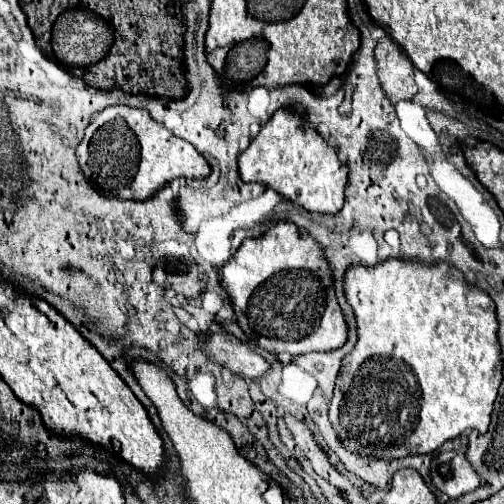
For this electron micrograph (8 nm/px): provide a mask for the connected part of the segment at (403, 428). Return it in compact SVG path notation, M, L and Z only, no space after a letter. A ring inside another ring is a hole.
M388 258L384 262L378 262L376 266L350 266L344 278L346 298L354 308L356 320L358 320L358 342L354 350L342 360L342 368L336 380L334 398L330 402L330 422L334 430L338 432L342 444L364 456L376 456L376 458L404 458L408 454L428 454L438 450L446 440L460 436L464 430L474 428L478 432L486 432L490 424L490 414L494 408L494 400L498 394L498 386L502 382L502 366L500 366L500 342L498 342L498 318L496 318L496 304L492 298L482 292L480 288L466 282L464 274L456 270L456 266L440 260L434 264L424 264L420 260L402 260L402 258Z

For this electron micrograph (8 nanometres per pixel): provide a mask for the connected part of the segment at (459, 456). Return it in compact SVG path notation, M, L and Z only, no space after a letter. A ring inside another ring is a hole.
M456 450L440 452L438 456L434 456L430 474L434 486L450 500L480 486L480 476L476 474L476 470L472 470L472 464L468 462L466 454Z

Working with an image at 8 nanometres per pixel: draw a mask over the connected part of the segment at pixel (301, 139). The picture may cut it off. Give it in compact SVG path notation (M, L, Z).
M280 108L266 124L250 146L238 158L240 178L244 182L258 182L274 188L284 198L300 204L310 212L336 214L344 204L344 186L348 166L338 160L332 148L312 126L294 110Z

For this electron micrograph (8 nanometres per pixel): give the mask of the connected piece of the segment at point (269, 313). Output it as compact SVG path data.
M282 220L276 226L268 228L262 236L244 240L238 252L224 264L220 272L222 286L232 298L240 328L260 348L272 354L288 352L292 356L300 356L308 352L330 352L346 342L348 326L334 294L332 268L324 256L324 248L294 222Z

